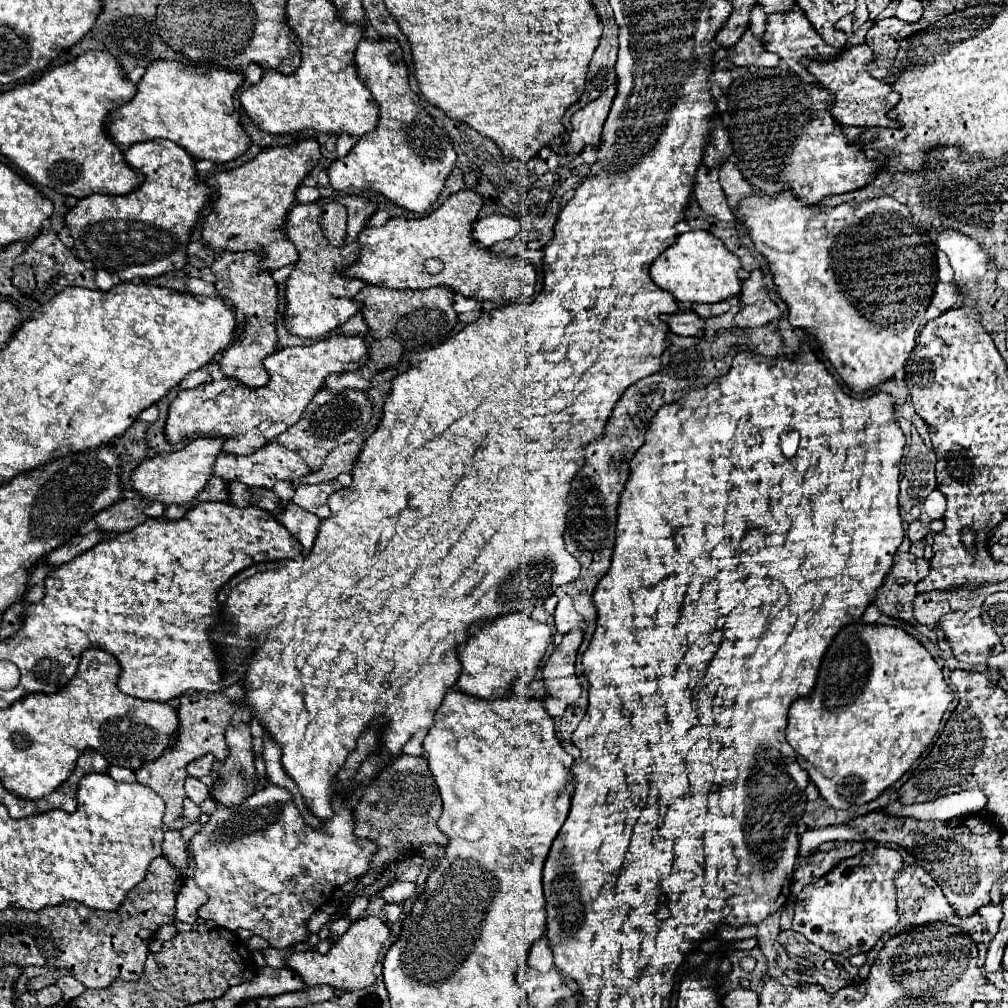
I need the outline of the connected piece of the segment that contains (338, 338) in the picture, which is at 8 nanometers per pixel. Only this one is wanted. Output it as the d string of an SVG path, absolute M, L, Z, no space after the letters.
M331 335L315 341L313 345L279 349L265 359L269 383L259 389L245 387L233 377L223 377L221 381L211 381L189 391L181 391L169 407L165 437L169 443L179 443L183 439L195 439L199 435L221 435L225 437L223 449L227 453L251 455L299 421L303 409L321 389L327 375L363 367L369 359L367 353L369 351L365 337L361 335Z

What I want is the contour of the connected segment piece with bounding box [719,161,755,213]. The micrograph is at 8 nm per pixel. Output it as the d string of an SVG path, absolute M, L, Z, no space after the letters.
M731 161L721 165L721 169L719 169L719 183L721 183L721 187L723 187L725 195L727 195L727 201L729 201L729 207L731 207L733 213L737 213L737 207L739 207L741 199L755 195L753 185L749 185L745 181L741 171Z

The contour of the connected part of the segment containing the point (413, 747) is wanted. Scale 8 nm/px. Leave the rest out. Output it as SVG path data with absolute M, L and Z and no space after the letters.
M411 737L411 739L403 745L401 753L405 753L405 755L423 755L423 741L417 739L417 737Z

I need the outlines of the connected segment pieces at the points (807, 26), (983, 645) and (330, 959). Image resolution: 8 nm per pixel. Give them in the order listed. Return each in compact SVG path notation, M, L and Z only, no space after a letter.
M795 5L793 11L787 13L773 13L767 17L767 31L765 31L765 49L769 53L777 53L783 61L786 62L790 71L795 75L799 75L803 81L817 85L817 81L809 75L809 72L800 63L801 59L815 59L815 61L833 61L837 57L841 57L843 49L835 49L831 45L827 45L819 33L815 33L815 29L811 29L811 23L807 21L805 13L799 9L799 5Z
M955 611L941 617L939 629L951 645L953 657L967 665L983 665L991 655L999 655L1003 651L1001 637L995 629L983 623L981 617L969 619L965 611Z
M361 917L355 923L351 923L349 931L341 935L339 941L335 941L325 955L317 951L297 951L287 957L287 967L293 969L301 977L301 981L305 981L307 987L331 985L333 989L341 989L341 991L359 991L375 981L373 967L387 939L389 939L389 927L385 925L383 919Z

